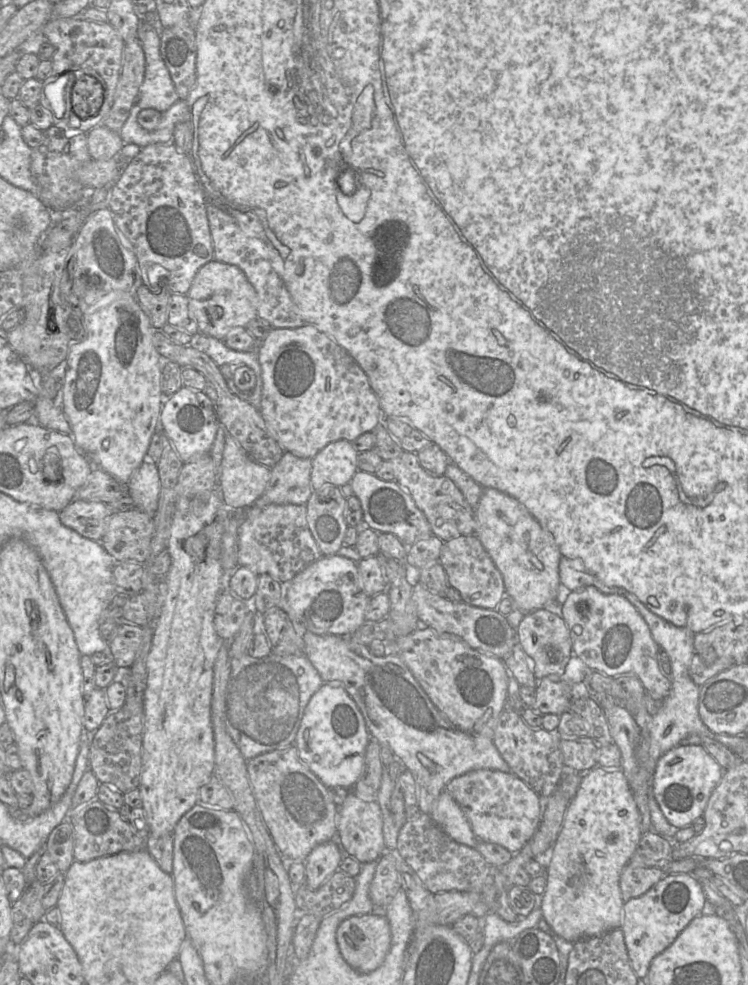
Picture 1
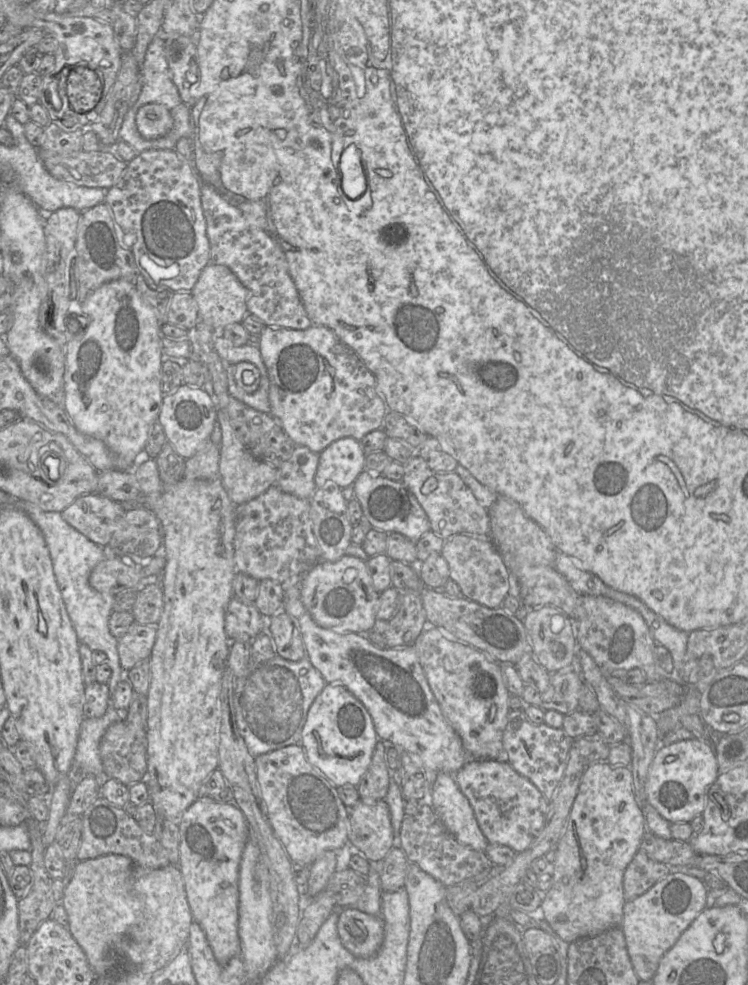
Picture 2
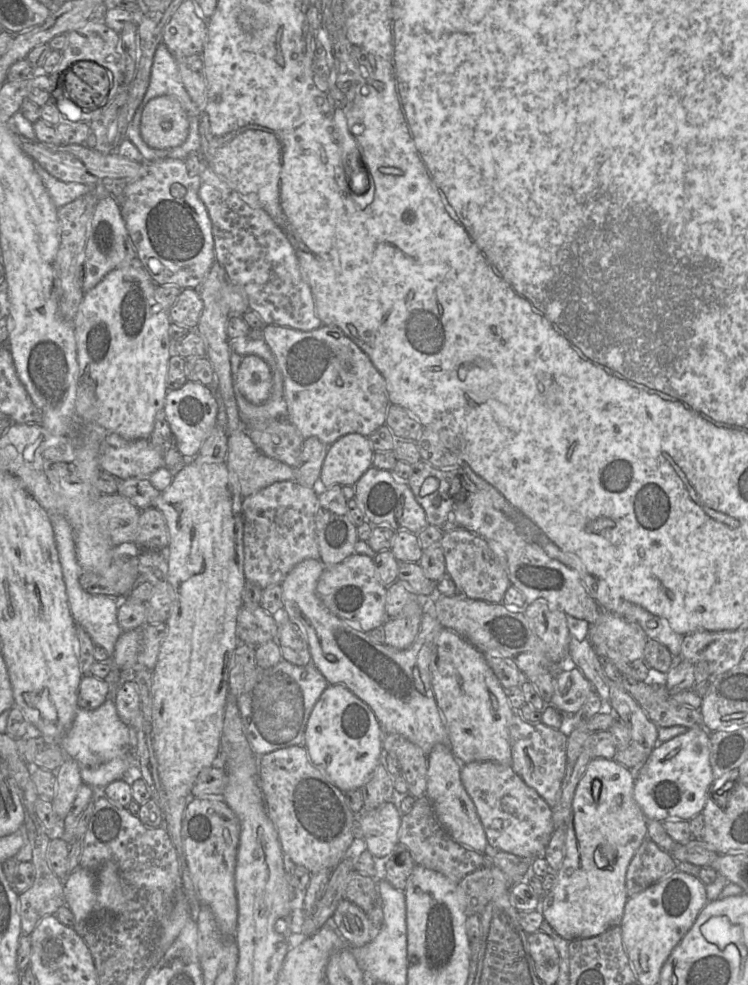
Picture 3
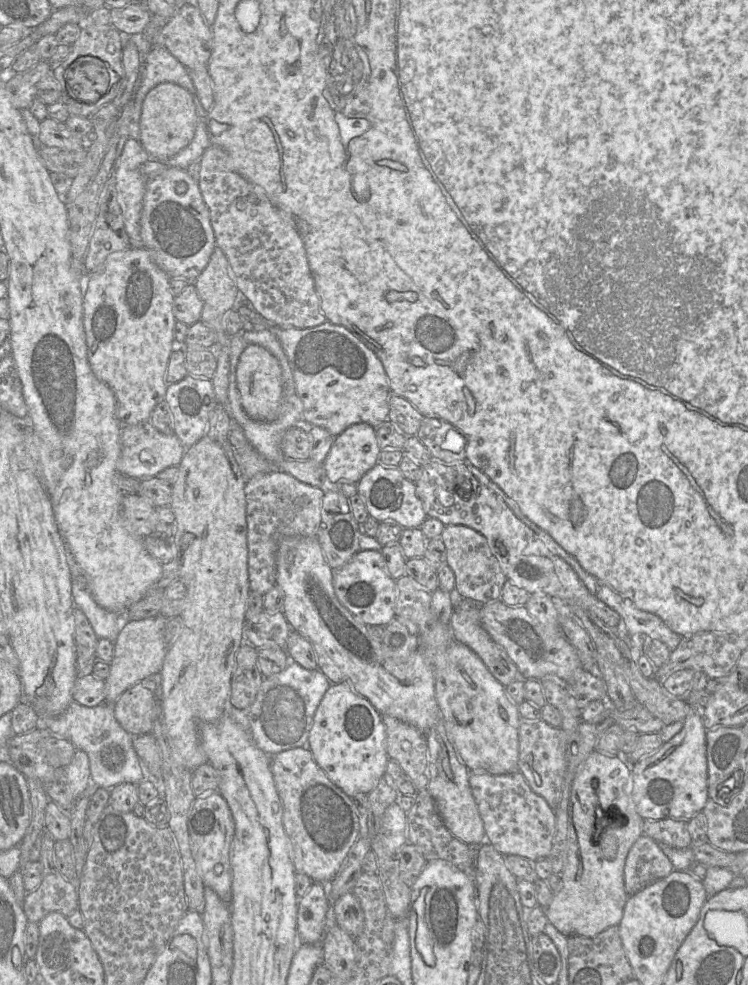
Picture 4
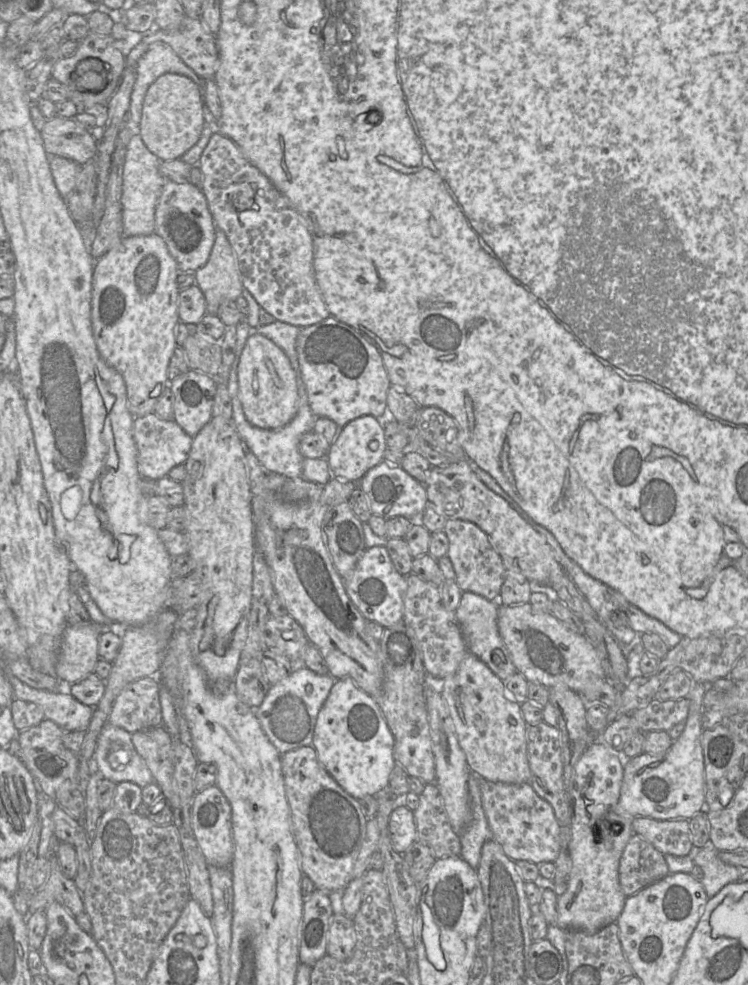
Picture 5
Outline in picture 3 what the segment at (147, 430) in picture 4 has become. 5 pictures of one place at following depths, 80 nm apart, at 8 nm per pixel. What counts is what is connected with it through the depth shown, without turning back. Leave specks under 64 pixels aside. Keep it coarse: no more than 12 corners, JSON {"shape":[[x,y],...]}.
{"shape":[[107,433],[99,466],[119,479],[144,478],[164,466],[149,438]]}

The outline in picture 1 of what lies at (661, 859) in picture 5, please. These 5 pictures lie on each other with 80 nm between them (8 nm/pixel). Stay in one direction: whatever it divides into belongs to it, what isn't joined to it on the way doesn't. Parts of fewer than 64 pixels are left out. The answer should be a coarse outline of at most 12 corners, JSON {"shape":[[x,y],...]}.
{"shape":[[627,864],[620,875],[624,902],[665,876],[658,867]]}

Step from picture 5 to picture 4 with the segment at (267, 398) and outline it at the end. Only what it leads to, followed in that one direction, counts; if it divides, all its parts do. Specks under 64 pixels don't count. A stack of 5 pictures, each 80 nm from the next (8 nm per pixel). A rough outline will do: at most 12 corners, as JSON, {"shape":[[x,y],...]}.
{"shape":[[248,344],[237,365],[242,407],[256,421],[279,418],[282,370]]}

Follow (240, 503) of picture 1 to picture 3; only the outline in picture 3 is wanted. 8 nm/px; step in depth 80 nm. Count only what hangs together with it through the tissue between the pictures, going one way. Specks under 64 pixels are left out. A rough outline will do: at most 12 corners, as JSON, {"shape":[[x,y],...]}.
{"shape":[[243,430],[225,463],[243,498],[295,468],[264,455]]}

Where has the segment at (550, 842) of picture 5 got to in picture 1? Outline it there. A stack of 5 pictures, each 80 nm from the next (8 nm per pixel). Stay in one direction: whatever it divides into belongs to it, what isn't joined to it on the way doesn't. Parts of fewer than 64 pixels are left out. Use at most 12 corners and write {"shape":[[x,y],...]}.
{"shape":[[479,769],[445,787],[475,836],[513,855],[546,799],[512,772]]}

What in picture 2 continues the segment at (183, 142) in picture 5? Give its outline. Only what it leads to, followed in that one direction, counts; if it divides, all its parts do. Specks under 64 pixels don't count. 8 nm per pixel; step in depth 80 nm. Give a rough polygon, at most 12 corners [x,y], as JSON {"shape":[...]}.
{"shape":[[162,104],[143,105],[136,115],[140,135],[149,140],[173,126]]}

